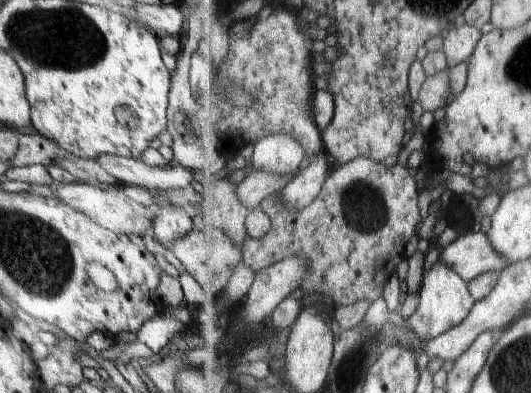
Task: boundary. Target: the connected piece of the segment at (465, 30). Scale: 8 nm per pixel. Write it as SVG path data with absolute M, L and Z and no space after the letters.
M468 22L461 27L453 26L445 38L443 48L448 54L450 66L455 68L465 61L470 61L475 56L484 36L481 28L470 25Z

